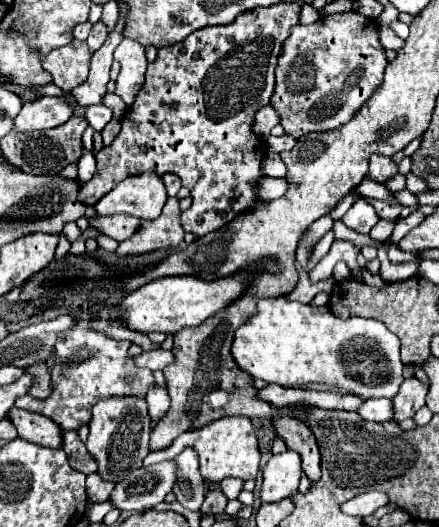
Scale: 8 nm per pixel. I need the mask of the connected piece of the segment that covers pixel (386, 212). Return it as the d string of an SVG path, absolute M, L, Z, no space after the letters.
M365 197L365 199L376 207L376 213L378 213L382 219L390 219L390 221L395 221L400 216L403 208L402 205L393 207L379 200L367 197Z

